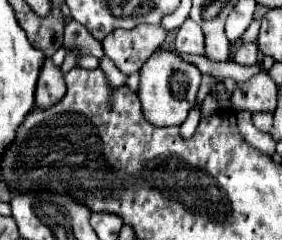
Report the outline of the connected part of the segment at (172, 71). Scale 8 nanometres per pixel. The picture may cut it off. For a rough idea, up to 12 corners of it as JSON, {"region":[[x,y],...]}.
{"region":[[174,48],[140,68],[138,98],[154,126],[180,126],[202,74]]}

